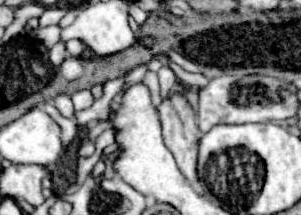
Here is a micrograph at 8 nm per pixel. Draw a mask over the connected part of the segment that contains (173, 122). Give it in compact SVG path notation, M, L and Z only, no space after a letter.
M172 94L170 98L162 100L162 104L158 106L158 114L166 148L174 154L180 172L194 182L198 178L196 154L198 140L202 136L196 124L196 114L192 112L184 94Z

